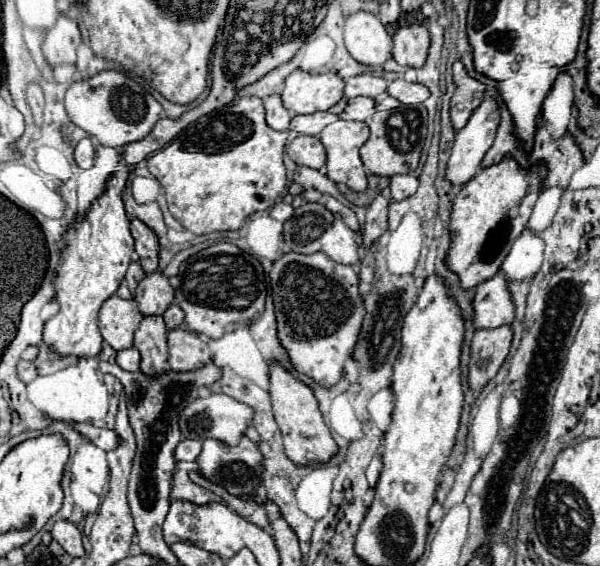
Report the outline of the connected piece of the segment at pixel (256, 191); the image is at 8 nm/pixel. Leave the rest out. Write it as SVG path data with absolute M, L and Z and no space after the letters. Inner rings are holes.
M241 98L233 106L219 108L181 130L167 148L155 152L147 160L149 172L161 182L167 194L169 212L193 234L239 230L247 216L259 210L269 210L281 196L287 184L284 166L287 132L269 130L265 122L263 102L259 98Z

